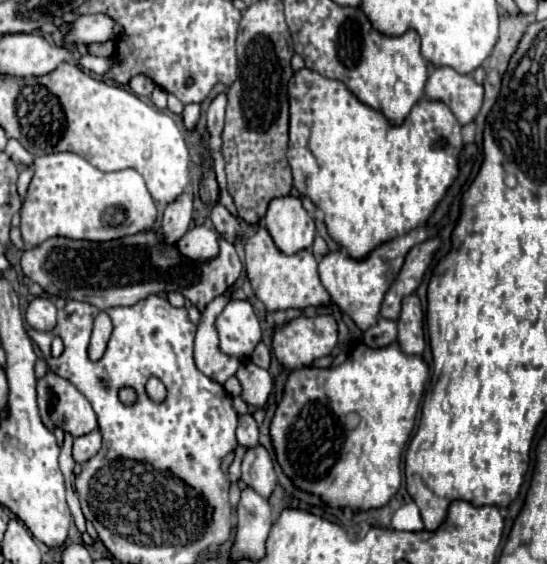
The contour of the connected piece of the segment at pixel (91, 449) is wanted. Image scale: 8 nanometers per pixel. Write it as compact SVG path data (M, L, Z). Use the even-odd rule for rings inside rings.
M92 430L88 436L78 436L74 438L74 460L78 464L84 464L88 458L92 458L102 446L102 436L100 430Z

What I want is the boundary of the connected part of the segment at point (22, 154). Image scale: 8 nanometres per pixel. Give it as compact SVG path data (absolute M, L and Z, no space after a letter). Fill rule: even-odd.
M8 140L8 146L6 146L4 152L16 162L16 166L30 166L32 160L34 160L34 158L22 148L22 144L20 144L18 140Z

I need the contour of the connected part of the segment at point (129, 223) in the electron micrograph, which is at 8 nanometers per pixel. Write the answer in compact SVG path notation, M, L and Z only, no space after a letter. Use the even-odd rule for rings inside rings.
M58 152L34 160L34 176L20 216L20 232L30 246L38 246L50 236L106 242L150 230L156 222L156 204L136 170L102 172L74 152Z

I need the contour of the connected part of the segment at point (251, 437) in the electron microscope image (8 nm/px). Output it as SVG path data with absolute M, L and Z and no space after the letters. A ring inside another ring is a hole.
M242 414L238 418L238 428L236 428L236 438L238 444L244 448L252 448L258 444L258 426L252 414Z

